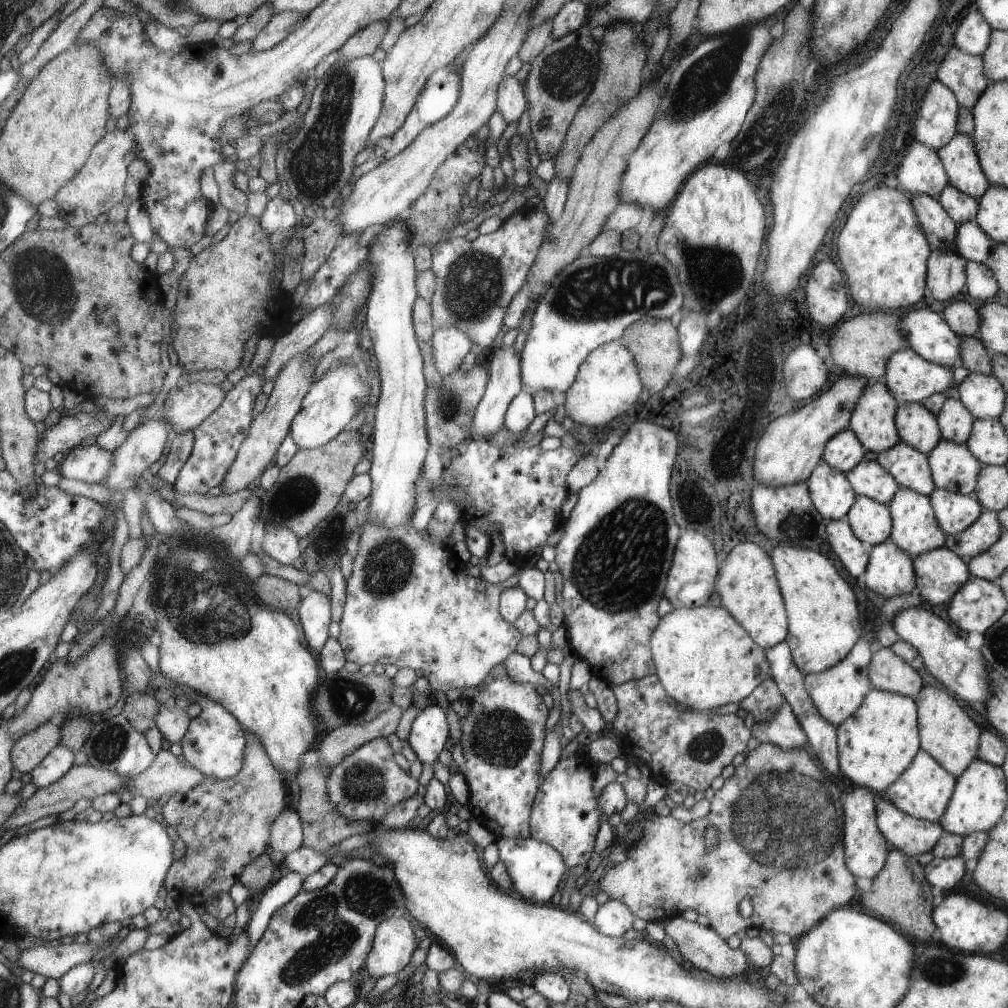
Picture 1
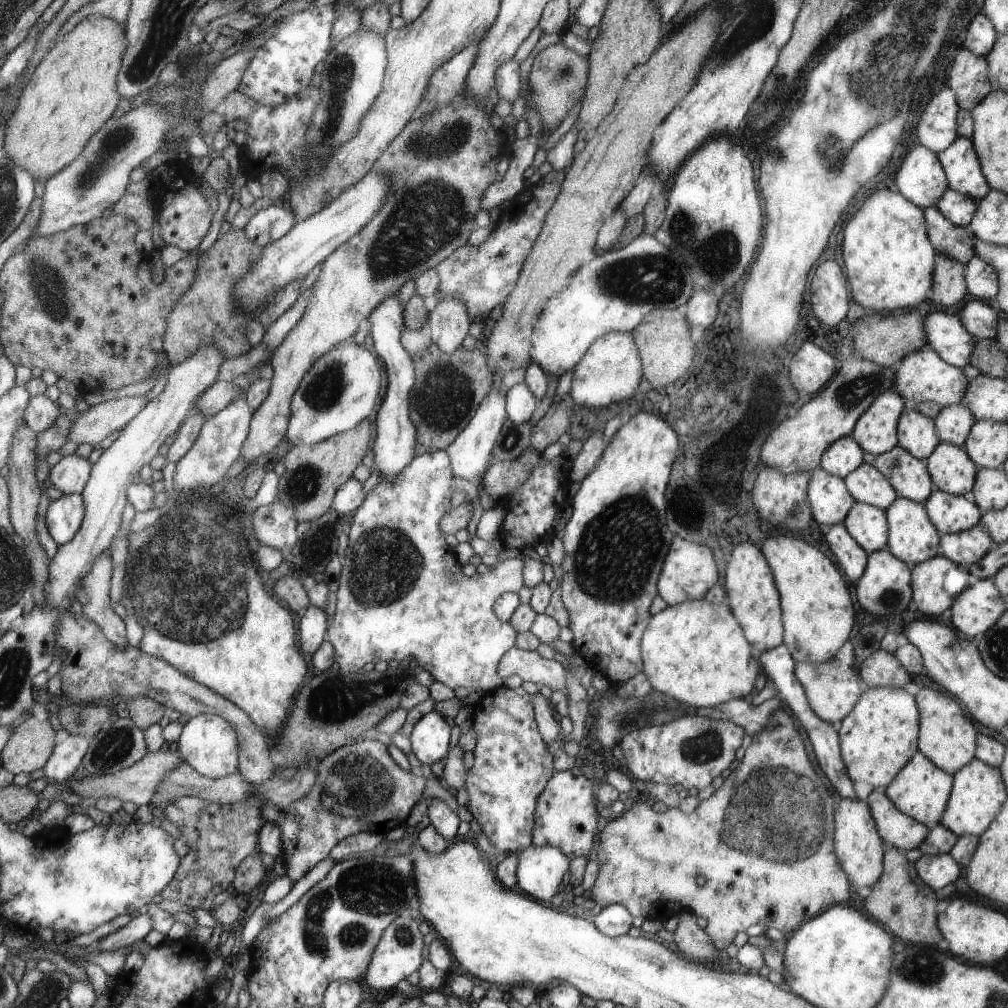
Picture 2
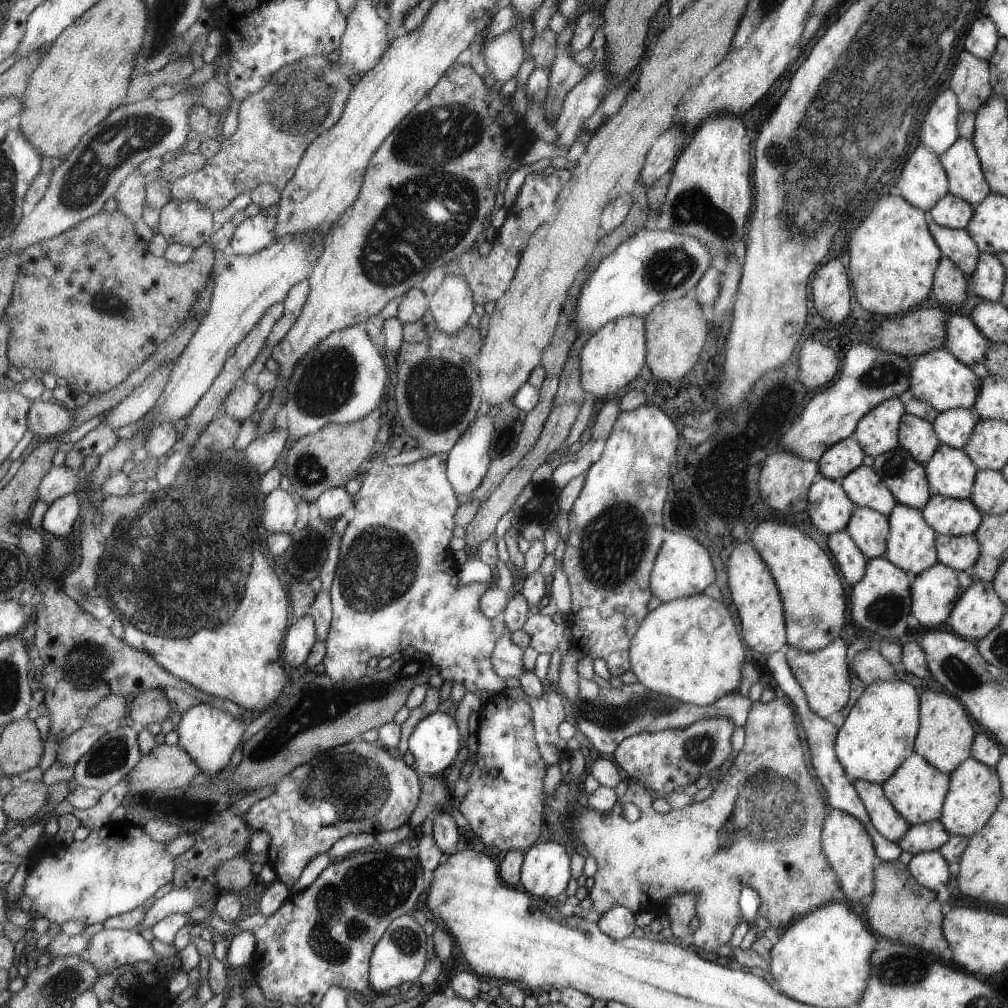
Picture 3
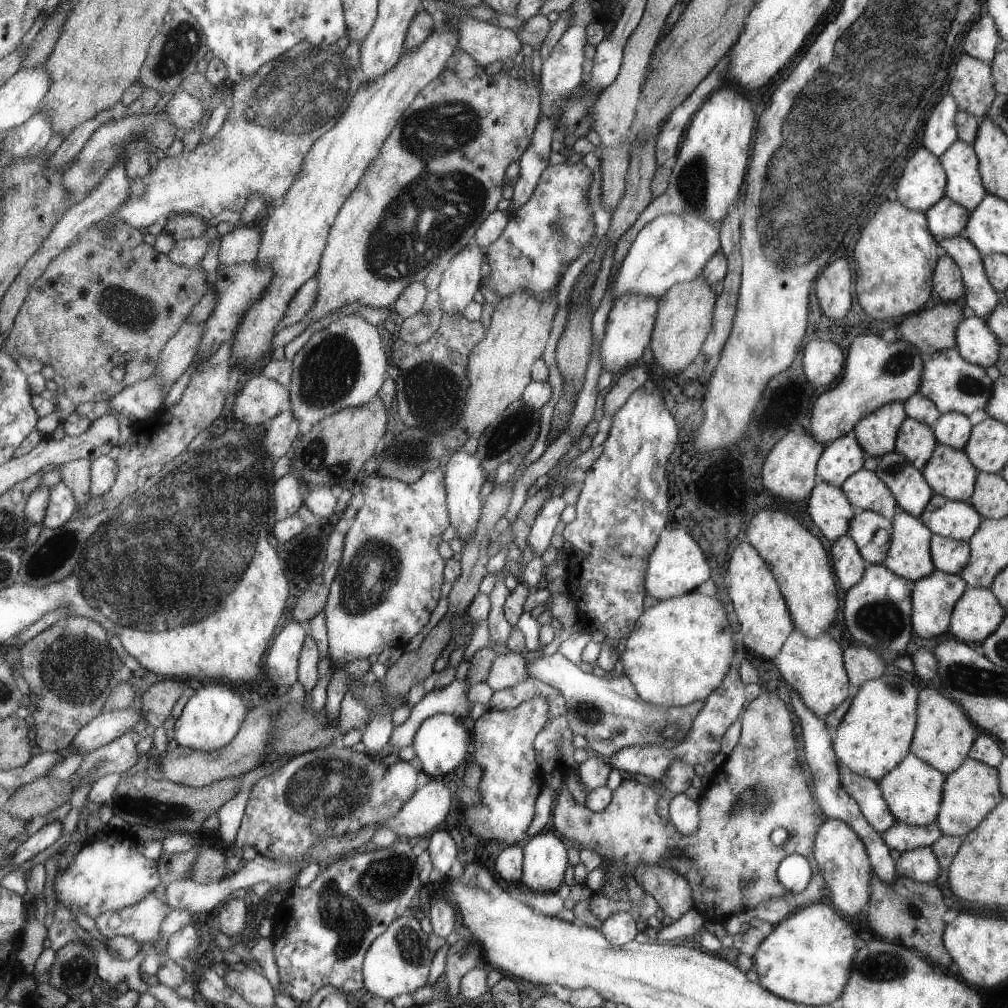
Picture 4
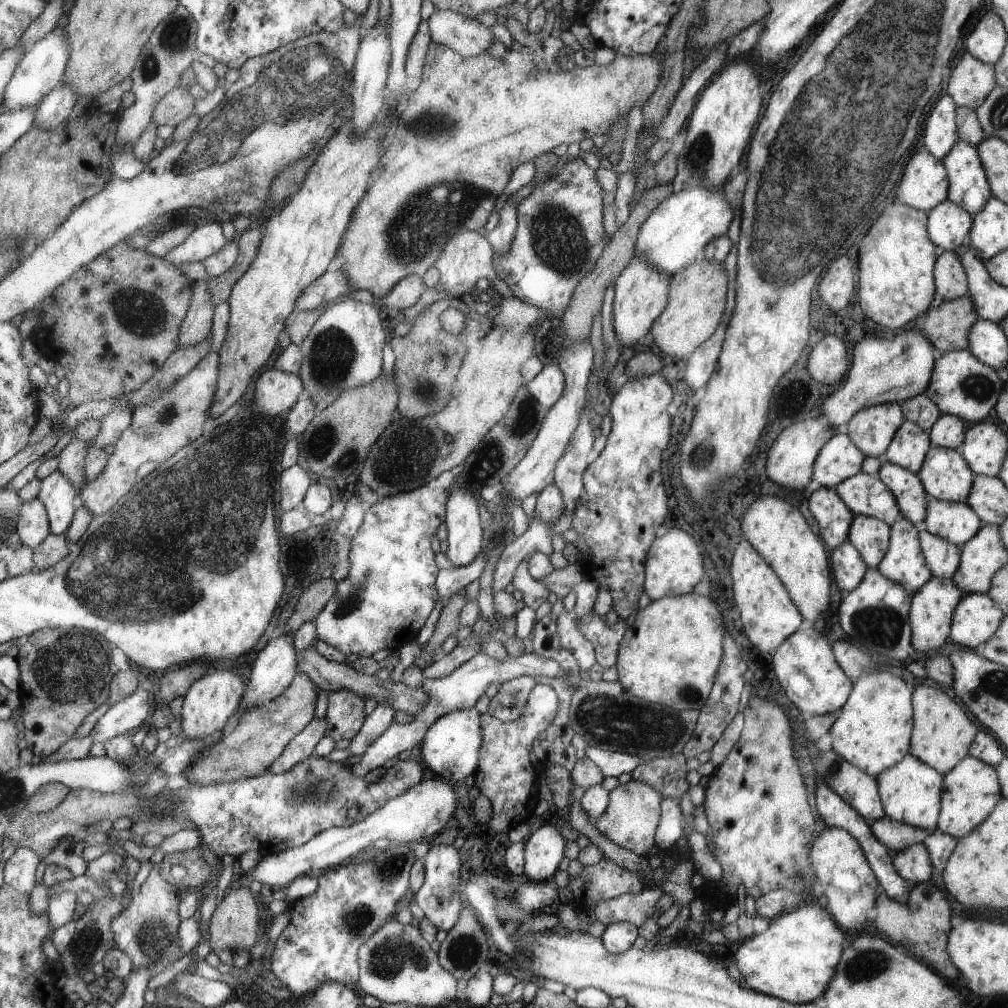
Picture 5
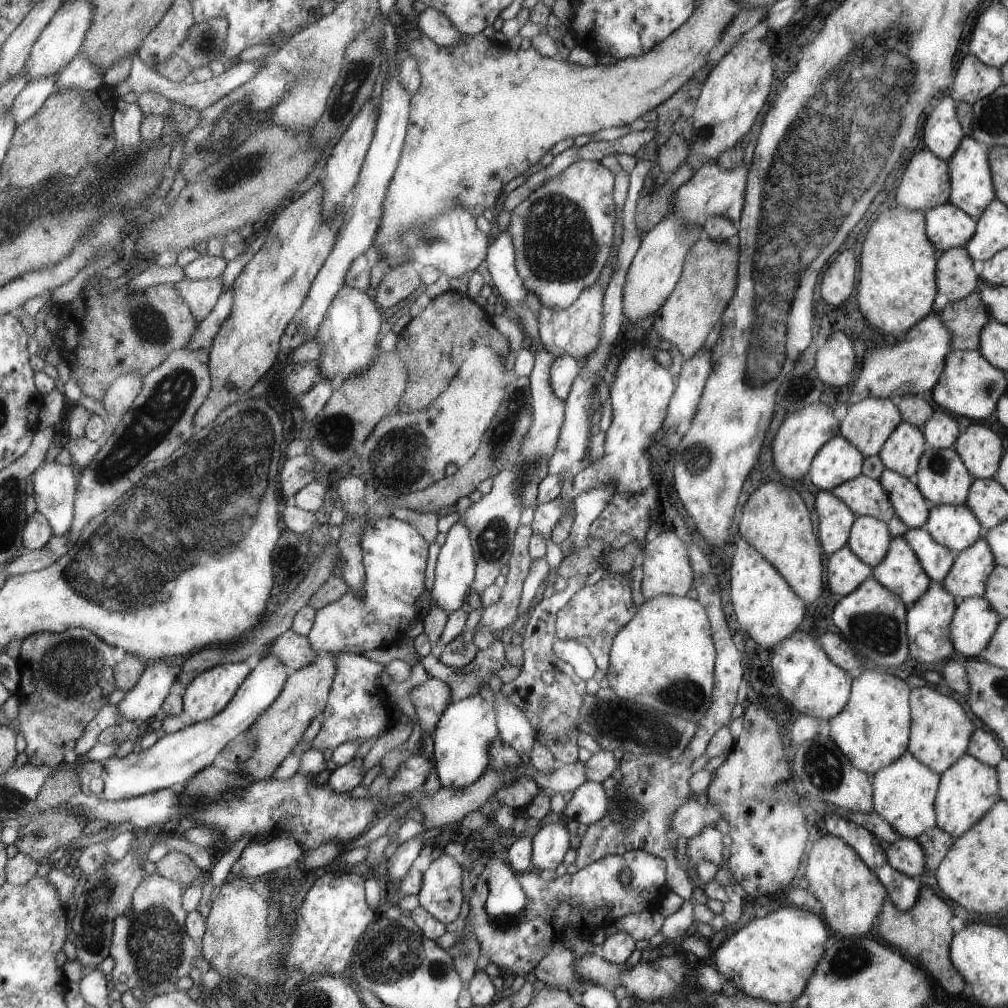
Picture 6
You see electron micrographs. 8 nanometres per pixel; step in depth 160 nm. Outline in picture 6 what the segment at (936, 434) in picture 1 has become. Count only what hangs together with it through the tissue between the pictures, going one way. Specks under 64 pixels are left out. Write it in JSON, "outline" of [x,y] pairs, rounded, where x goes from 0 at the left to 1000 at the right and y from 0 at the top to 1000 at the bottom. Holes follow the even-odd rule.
{"outline":[[[895,417],[880,434],[871,451],[878,465],[902,473],[912,464],[918,444],[916,428]]]}

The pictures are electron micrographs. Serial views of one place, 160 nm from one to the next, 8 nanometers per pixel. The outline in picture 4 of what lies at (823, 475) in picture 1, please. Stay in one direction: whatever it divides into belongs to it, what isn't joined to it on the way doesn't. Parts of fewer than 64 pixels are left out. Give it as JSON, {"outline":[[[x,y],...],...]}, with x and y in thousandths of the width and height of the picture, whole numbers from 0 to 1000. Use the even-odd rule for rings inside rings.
{"outline":[[[818,477],[810,478],[801,494],[806,520],[823,539],[840,530],[848,507],[837,487]]]}

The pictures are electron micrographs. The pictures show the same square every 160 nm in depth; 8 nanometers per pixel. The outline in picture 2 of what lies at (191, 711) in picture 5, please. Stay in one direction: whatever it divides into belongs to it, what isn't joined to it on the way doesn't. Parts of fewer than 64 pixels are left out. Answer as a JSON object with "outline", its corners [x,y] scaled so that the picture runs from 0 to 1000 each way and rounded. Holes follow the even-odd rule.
{"outline":[[[201,707],[189,711],[188,714],[181,720],[179,731],[177,732],[177,745],[179,756],[186,757],[191,764],[206,770],[210,773],[216,773],[233,766],[235,762],[235,736],[234,725],[228,717],[223,716],[217,709],[208,709]]]}

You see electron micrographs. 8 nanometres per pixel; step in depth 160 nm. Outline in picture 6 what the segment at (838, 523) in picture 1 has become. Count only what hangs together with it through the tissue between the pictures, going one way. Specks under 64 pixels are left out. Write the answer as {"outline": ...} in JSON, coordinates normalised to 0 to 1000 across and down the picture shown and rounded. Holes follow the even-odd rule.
{"outline":[[[840,540],[820,552],[820,581],[830,591],[840,592],[864,569],[865,563],[854,558]]]}

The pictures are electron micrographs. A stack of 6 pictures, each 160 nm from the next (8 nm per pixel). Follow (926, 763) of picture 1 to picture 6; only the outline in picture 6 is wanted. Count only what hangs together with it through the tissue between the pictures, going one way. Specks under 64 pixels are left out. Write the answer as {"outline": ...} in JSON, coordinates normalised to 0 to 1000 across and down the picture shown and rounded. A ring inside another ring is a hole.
{"outline":[[[896,747],[889,755],[869,764],[863,773],[866,779],[866,806],[879,813],[894,831],[909,832],[917,823],[928,820],[926,792],[929,792],[932,770],[907,749]]]}

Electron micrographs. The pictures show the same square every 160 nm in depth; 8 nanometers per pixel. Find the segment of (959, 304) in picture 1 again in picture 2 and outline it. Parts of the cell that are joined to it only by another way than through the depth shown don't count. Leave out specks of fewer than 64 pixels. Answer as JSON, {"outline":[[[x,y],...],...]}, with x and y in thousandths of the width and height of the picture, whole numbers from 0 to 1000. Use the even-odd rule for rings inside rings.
{"outline":[[[963,298],[950,311],[954,324],[968,337],[987,336],[991,308],[982,300]]]}

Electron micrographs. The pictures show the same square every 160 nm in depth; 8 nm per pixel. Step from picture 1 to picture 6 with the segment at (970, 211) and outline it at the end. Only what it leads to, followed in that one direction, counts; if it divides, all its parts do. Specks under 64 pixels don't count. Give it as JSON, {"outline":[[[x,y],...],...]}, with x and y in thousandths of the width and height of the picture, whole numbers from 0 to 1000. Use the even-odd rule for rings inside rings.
{"outline":[[[941,199],[917,209],[918,232],[931,248],[955,245],[968,228],[968,219]]]}

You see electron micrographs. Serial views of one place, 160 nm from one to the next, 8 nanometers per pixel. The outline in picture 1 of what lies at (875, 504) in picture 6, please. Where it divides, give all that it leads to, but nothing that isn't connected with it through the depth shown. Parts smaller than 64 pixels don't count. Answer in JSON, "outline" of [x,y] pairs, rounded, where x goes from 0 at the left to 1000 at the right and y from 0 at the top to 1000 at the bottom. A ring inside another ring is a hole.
{"outline":[[[852,457],[839,469],[849,492],[859,492],[880,501],[892,484],[889,475],[870,457]]]}

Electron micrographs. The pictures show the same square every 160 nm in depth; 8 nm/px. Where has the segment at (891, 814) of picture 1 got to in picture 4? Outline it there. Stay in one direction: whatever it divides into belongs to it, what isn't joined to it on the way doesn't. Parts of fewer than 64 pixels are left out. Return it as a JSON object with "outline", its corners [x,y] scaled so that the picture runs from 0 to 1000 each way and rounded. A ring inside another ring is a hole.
{"outline":[[[831,757],[831,767],[837,785],[848,794],[854,808],[868,825],[874,827],[889,817],[889,811],[881,803],[881,797],[874,788],[872,776],[848,768],[836,757]]]}

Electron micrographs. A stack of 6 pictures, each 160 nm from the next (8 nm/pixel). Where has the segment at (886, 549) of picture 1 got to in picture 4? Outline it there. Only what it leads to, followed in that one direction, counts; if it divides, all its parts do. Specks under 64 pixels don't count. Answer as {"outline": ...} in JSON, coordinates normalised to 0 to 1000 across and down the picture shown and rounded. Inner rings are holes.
{"outline":[[[876,560],[860,561],[857,571],[844,584],[839,585],[838,595],[836,595],[836,617],[848,635],[848,639],[866,642],[882,651],[894,650],[896,643],[900,641],[904,633],[905,617],[902,617],[902,609],[905,609],[905,597],[902,597],[903,589],[904,585],[902,585],[900,575],[886,569],[881,563]]]}

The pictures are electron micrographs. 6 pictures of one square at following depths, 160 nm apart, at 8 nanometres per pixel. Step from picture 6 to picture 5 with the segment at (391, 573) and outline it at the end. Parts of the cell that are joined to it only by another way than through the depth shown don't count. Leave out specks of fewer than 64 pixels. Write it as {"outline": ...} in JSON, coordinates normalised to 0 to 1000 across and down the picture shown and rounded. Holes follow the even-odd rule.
{"outline":[[[458,460],[450,462],[420,482],[398,490],[379,492],[377,498],[363,502],[360,518],[348,536],[348,562],[344,573],[334,578],[332,589],[311,615],[313,635],[332,643],[339,649],[354,649],[356,652],[365,653],[372,645],[392,646],[400,631],[406,636],[411,634],[417,621],[425,615],[424,609],[428,607],[428,601],[432,597],[433,583],[430,583],[430,575],[434,571],[434,562],[426,538],[434,522],[439,520],[444,483],[449,474],[457,468],[457,464]]]}

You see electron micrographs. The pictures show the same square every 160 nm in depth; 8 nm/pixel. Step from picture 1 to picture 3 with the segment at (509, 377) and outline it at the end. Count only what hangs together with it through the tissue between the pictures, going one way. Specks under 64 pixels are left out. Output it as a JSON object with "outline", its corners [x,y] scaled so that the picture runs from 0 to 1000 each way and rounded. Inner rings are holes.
{"outline":[[[481,410],[444,446],[444,477],[453,490],[466,490],[480,476],[489,455],[486,447],[490,434],[489,416]]]}

